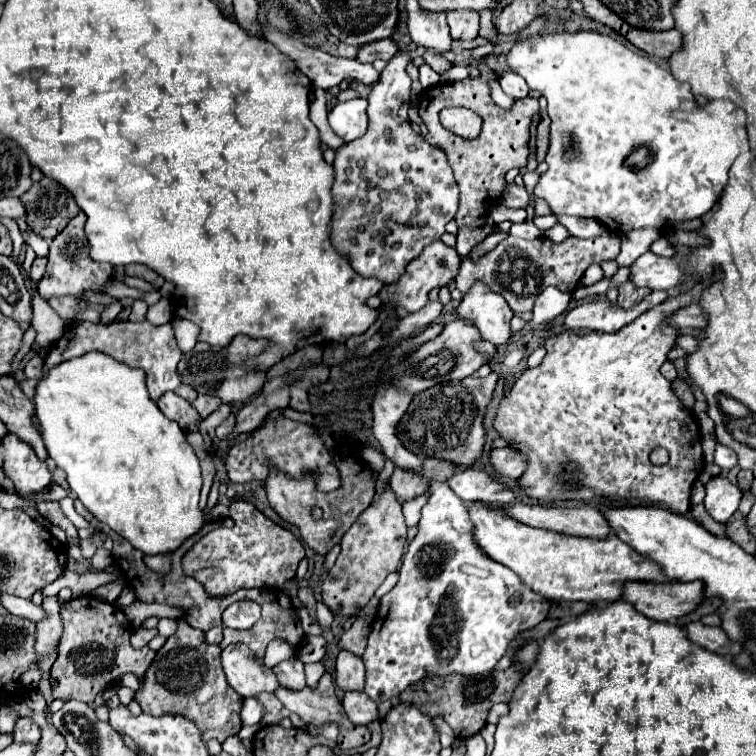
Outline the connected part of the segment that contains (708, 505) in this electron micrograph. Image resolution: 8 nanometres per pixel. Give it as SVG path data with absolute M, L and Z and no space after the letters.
M723 474L713 476L705 484L705 510L719 524L727 524L727 520L735 514L741 498L743 492L735 484L731 484Z

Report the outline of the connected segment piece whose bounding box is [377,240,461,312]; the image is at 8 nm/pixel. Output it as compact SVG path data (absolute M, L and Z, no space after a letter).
M435 240L431 246L427 246L423 250L423 254L419 254L419 258L415 258L407 266L403 278L399 278L393 284L383 286L377 296L381 298L381 302L387 302L387 304L391 304L395 308L403 308L407 312L417 312L417 310L421 310L429 302L429 292L433 288L447 286L455 278L455 274L459 270L459 262L461 262L461 258L459 258L455 248L449 248L441 240Z

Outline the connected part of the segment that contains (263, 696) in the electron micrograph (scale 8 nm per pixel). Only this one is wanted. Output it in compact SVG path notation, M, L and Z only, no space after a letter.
M262 692L257 697L264 708L261 726L267 726L267 724L279 724L283 718L291 718L293 727L299 729L306 728L306 724L299 716L285 709L273 693Z

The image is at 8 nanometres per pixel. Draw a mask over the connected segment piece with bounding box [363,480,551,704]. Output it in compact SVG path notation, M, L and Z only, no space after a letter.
M429 480L427 502L421 508L419 532L409 542L399 568L399 582L381 598L379 610L371 624L369 646L363 654L365 662L365 694L375 704L397 698L405 688L423 678L445 678L451 674L475 676L489 672L501 656L505 656L509 642L523 630L545 620L551 602L527 590L513 574L499 562L491 562L471 542L471 522L467 522L467 504L453 494L447 482Z

